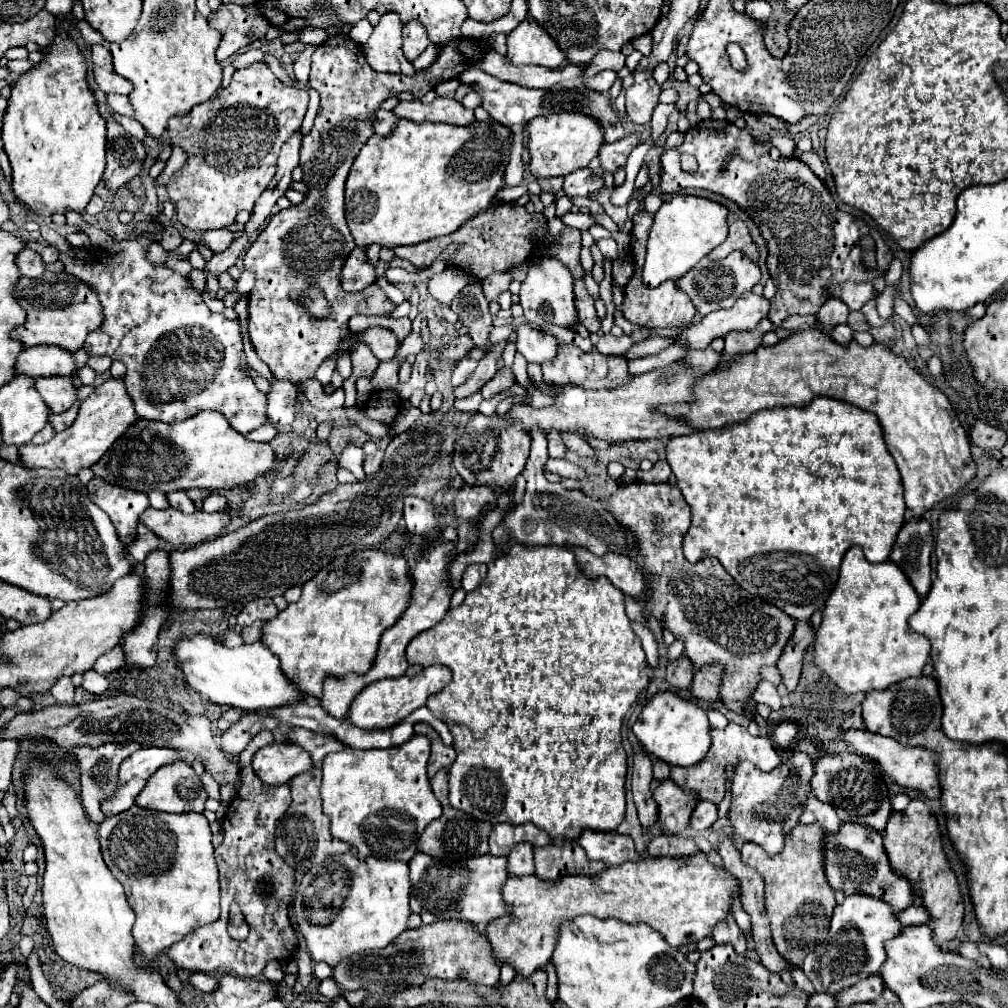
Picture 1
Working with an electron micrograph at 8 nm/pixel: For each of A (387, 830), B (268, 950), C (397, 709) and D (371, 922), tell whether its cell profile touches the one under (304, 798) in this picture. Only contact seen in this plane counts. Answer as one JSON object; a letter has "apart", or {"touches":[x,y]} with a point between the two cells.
{"A":{"touches":[327,815]},"B":{"touches":[275,835]},"C":"apart","D":{"touches":[323,860]}}

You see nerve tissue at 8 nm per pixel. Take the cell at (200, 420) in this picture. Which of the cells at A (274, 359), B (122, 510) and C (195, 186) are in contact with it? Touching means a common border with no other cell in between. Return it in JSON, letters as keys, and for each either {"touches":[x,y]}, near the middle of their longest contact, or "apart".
{"A":"apart","B":{"touches":[119,485]},"C":"apart"}

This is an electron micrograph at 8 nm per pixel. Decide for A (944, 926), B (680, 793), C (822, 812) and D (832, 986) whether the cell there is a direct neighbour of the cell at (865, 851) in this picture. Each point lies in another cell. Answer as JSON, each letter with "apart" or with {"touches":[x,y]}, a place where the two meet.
{"A":{"touches":[894,870]},"B":"apart","C":{"touches":[837,830]},"D":{"touches":[874,896]}}

